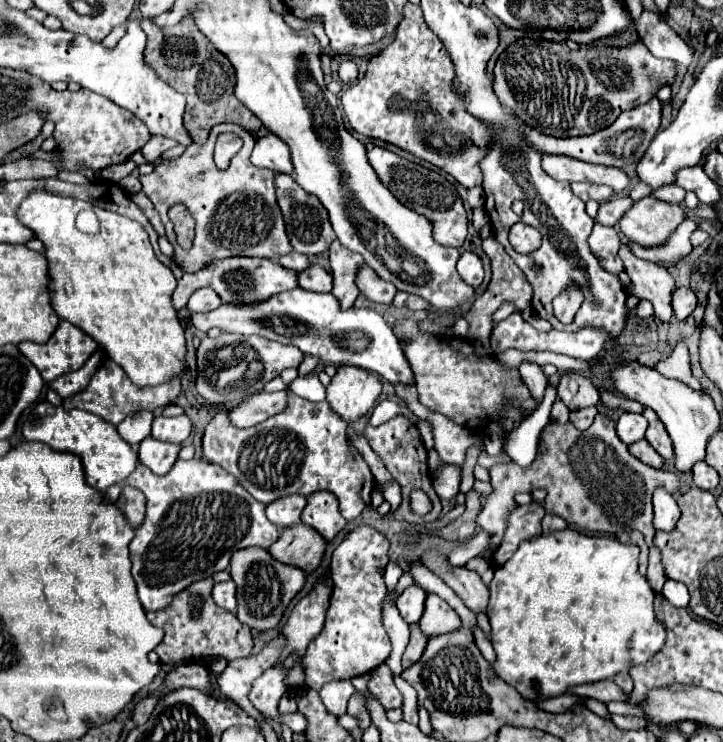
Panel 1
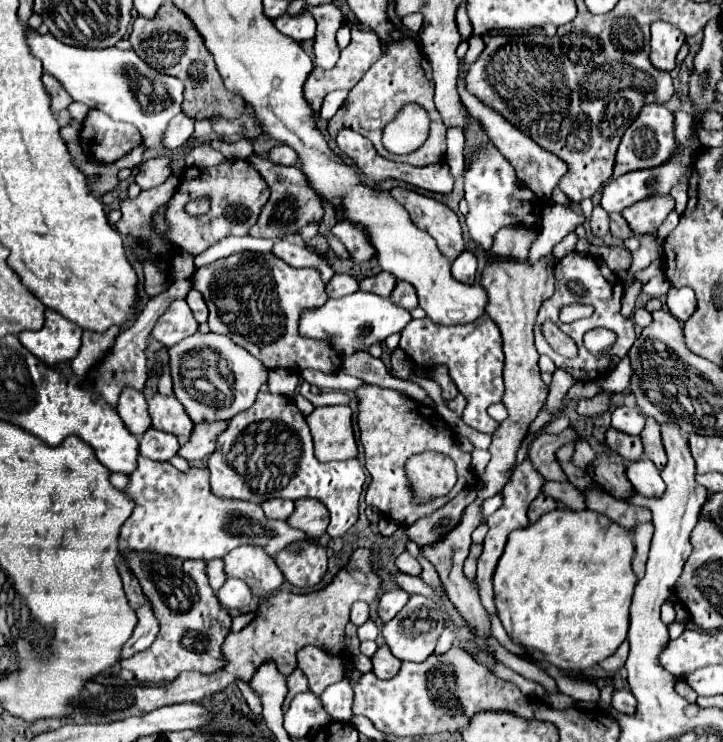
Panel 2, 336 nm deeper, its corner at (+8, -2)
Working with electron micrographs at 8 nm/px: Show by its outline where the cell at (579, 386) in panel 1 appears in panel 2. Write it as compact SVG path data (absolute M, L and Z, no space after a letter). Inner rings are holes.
M598 393L596 397L592 397L592 399L582 399L580 403L578 403L578 413L580 415L584 415L584 417L598 417L598 415L602 415L602 413L606 413L608 409L612 407L612 403L610 403L610 395L608 393Z

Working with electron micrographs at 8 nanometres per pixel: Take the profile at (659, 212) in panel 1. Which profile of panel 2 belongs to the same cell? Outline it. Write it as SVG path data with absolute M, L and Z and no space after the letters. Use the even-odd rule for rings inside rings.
M652 195L624 209L622 217L628 221L628 225L636 235L644 235L644 233L654 233L670 211L672 211L670 195Z

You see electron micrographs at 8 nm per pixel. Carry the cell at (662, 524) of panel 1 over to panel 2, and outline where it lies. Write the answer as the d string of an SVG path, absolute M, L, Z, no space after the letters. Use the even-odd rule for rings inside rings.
M638 459L630 463L626 469L626 475L640 495L656 497L664 491L664 481L660 477L660 471L650 459Z

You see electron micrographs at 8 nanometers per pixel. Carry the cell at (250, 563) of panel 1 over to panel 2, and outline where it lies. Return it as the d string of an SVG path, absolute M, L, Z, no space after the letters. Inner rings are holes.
M236 547L226 555L224 565L228 577L244 579L252 587L252 591L256 591L256 595L262 593L260 587L280 587L284 583L284 577L276 567L276 561L270 555L266 555L262 547Z

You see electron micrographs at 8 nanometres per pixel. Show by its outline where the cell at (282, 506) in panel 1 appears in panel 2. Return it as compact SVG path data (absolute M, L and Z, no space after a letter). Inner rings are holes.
M268 499L262 503L262 509L270 519L288 519L294 511L294 503L290 499Z

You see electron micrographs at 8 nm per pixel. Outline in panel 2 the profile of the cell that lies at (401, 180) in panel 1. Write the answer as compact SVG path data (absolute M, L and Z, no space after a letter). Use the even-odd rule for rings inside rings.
M392 189L392 197L408 211L412 223L430 233L444 257L454 261L464 251L458 215L444 203L410 189Z

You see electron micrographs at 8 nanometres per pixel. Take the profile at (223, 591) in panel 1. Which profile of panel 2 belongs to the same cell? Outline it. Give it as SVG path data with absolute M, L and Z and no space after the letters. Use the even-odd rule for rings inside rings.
M226 579L226 583L218 591L218 599L224 609L242 609L254 599L254 595L242 579Z

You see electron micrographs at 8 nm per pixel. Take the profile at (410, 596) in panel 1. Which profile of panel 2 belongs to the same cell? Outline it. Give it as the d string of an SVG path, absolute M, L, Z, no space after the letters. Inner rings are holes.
M392 589L392 591L386 591L378 597L378 615L384 623L388 623L408 601L408 593L402 591L402 589Z

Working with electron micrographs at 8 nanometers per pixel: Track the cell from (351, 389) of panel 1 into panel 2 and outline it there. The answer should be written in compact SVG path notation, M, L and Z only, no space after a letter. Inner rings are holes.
M348 405L316 407L306 421L312 431L318 461L346 461L358 455L352 431L352 409Z

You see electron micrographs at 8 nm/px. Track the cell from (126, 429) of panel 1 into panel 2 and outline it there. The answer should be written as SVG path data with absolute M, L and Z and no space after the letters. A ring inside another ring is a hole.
M124 387L120 393L116 411L122 417L128 431L132 431L136 437L140 437L146 429L150 429L150 415L148 415L146 397L142 391Z

